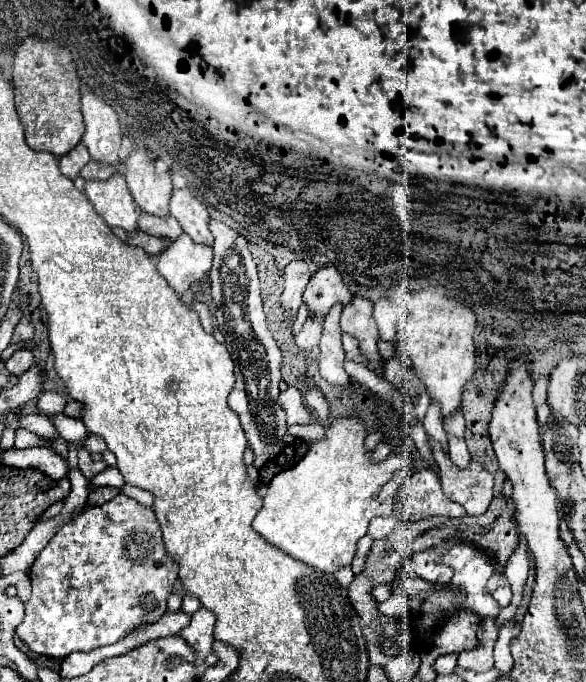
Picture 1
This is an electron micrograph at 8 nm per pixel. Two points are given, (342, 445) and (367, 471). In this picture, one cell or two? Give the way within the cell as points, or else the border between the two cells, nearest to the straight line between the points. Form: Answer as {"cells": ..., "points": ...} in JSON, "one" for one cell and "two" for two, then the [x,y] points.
{"cells":"one","points":[[347,457]]}

